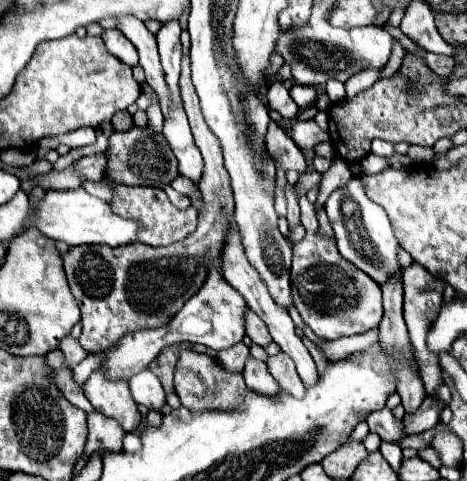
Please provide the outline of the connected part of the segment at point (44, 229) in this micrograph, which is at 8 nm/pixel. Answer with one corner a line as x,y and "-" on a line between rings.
84,189
76,191
46,191
44,199
38,203
38,207
32,207
32,215
28,217
28,223
46,237
54,241
64,241
66,245
90,245
90,243
104,243
110,247
120,245
132,245
138,241
138,229
140,225
136,219
124,219
118,213
112,211
112,205
86,193

